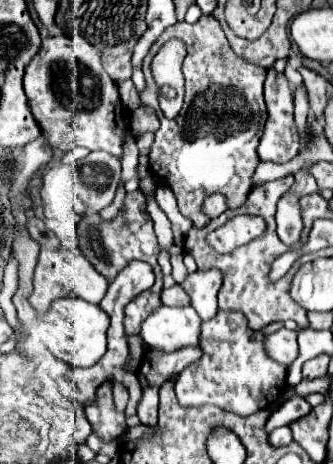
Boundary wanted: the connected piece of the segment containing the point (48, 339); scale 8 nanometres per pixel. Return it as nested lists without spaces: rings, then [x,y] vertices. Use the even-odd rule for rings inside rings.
[[[73,296],[73,298],[59,298],[59,300],[55,300],[55,302],[53,302],[53,304],[51,304],[51,308],[49,308],[49,312],[37,312],[37,310],[35,310],[35,318],[33,318],[33,320],[31,320],[31,322],[29,322],[29,326],[27,326],[27,328],[25,328],[25,330],[21,330],[21,326],[23,326],[23,324],[21,324],[21,320],[20,321],[20,325],[19,325],[19,330],[20,330],[20,337],[23,335],[27,335],[27,338],[33,338],[33,343],[27,343],[27,353],[22,353],[21,354],[25,354],[25,356],[29,356],[29,358],[31,358],[31,360],[33,360],[33,364],[35,364],[34,361],[38,361],[38,367],[35,364],[35,370],[33,370],[33,378],[31,378],[31,380],[34,380],[34,376],[37,375],[36,372],[36,368],[38,368],[38,380],[46,380],[46,385],[51,385],[56,387],[57,392],[59,392],[64,398],[70,400],[69,396],[71,395],[71,390],[73,390],[73,384],[71,384],[71,382],[69,382],[69,380],[67,380],[67,377],[65,376],[65,372],[63,372],[63,370],[61,370],[61,368],[58,368],[58,373],[56,373],[56,368],[58,364],[55,364],[56,360],[63,360],[63,362],[67,365],[67,366],[81,366],[81,368],[89,368],[89,366],[93,366],[93,364],[95,364],[95,362],[97,362],[97,360],[99,360],[99,358],[101,358],[101,356],[103,356],[103,354],[105,354],[105,350],[107,350],[107,338],[105,338],[105,332],[107,332],[107,326],[109,326],[109,316],[107,316],[107,314],[105,314],[105,312],[103,312],[103,310],[101,310],[101,308],[99,308],[99,306],[95,306],[95,304],[89,304],[89,302],[85,302],[85,300],[81,300],[81,298],[75,298],[75,296]]]

